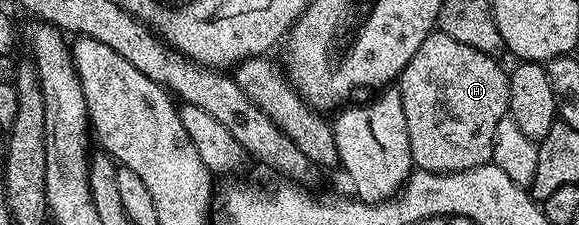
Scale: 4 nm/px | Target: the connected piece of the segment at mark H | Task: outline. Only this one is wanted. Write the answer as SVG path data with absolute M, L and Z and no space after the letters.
M438 30L428 34L425 42L421 42L421 46L417 46L417 54L413 54L413 58L409 58L405 70L399 75L397 87L401 94L401 106L405 106L405 126L409 126L411 163L418 171L460 172L461 170L476 168L482 164L492 163L493 138L497 134L497 122L501 122L501 118L508 115L507 107L509 106L509 82L507 81L509 72L506 67L503 69L498 64L499 62L496 57L481 54L481 50L473 50L473 46L465 46L465 42L457 42L457 38L449 38L449 34Z

